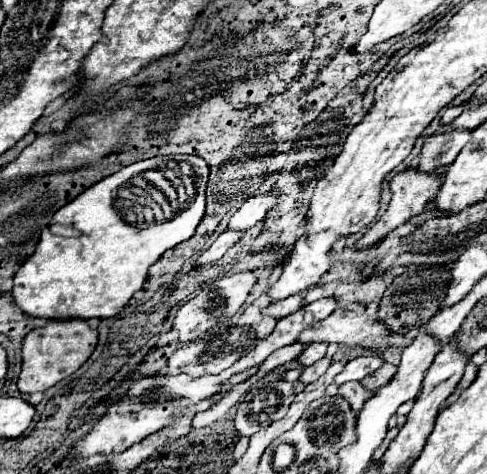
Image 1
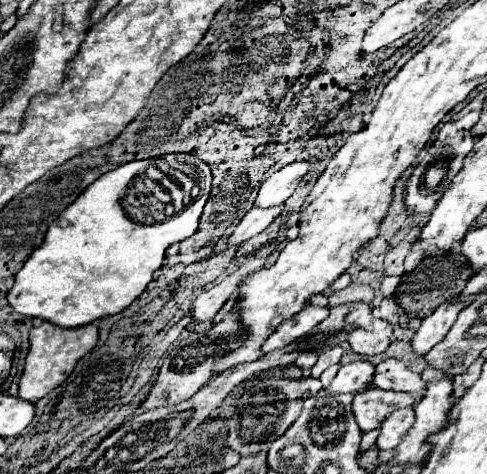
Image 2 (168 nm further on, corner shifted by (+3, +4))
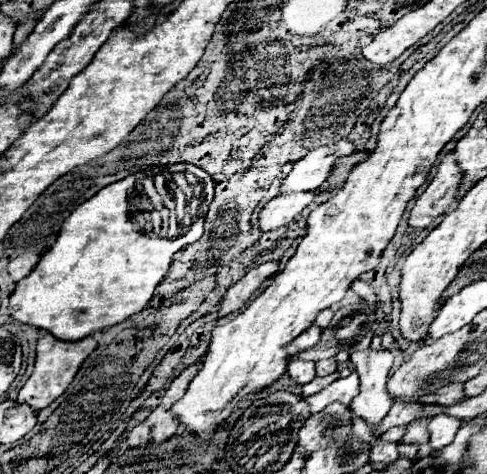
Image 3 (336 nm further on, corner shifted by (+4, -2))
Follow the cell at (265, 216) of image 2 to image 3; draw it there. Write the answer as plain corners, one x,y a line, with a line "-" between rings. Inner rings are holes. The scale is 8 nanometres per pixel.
314,191
302,193
284,193
270,199
258,213
258,227
260,231
272,231
290,223
306,205
314,201

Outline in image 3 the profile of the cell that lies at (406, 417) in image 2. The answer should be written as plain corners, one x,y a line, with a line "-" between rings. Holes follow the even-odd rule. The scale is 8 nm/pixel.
416,419
410,421
406,425
406,433
400,439
404,445
422,445
428,439
428,431
426,431
426,419

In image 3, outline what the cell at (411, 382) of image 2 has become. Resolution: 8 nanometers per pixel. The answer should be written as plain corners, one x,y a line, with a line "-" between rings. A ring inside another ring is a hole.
448,383
446,387
440,387
436,393
422,395
422,403
438,403
438,405
452,405
456,401
464,399
462,385
460,383

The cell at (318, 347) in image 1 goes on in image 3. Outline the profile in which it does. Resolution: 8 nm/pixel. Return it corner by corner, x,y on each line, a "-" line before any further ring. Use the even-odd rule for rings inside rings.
292,361
288,365
288,373
300,385
304,385
304,383
308,383
308,381
312,381
316,377
312,361

